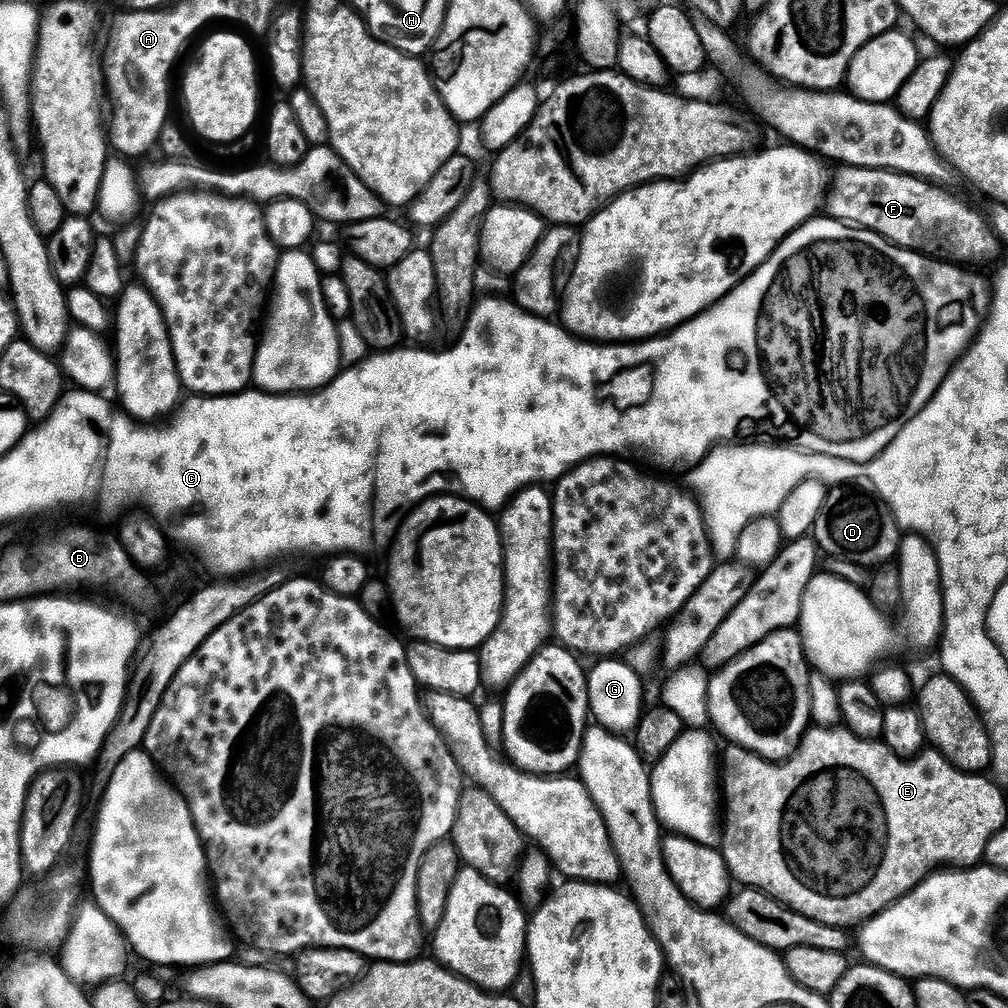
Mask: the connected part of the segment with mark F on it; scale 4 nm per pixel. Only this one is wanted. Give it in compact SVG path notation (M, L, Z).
M847 166L839 169L838 184L834 186L830 197L826 204L826 212L833 220L843 220L845 224L850 224L858 228L868 228L871 232L876 232L882 238L886 238L891 244L897 244L899 248L909 248L912 252L923 252L926 256L939 258L945 262L951 262L961 266L976 266L972 264L980 264L983 260L988 260L995 254L998 249L998 241L991 228L988 226L987 219L983 215L980 216L972 209L967 208L962 201L956 196L951 196L948 190L935 184L929 184L926 180L920 180L917 176L904 176L900 172L883 172L881 168L850 168Z

